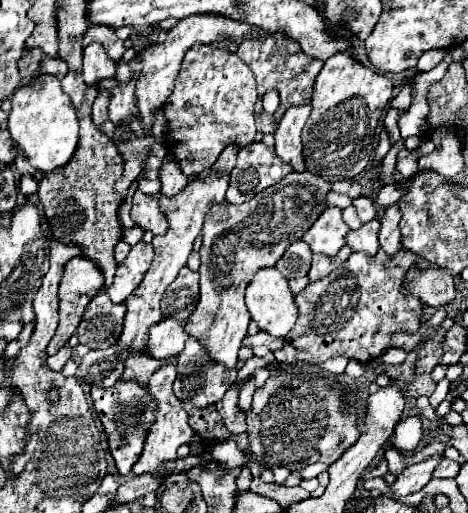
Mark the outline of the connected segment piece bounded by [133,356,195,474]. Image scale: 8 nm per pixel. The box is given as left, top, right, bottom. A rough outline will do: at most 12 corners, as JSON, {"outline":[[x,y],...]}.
{"outline":[[179,356],[149,378],[157,410],[133,474],[159,470],[189,444],[183,402],[173,394]]}

